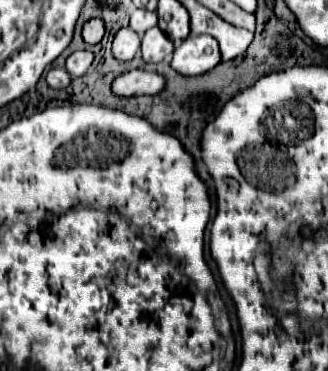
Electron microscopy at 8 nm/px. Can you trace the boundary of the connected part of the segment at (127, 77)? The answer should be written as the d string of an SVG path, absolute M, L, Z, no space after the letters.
M133 69L127 71L119 77L113 79L111 89L119 97L139 97L139 95L157 95L163 89L163 75L143 71L143 69Z

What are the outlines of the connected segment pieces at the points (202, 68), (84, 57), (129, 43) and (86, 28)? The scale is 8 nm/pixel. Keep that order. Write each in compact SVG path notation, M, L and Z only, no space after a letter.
M189 35L175 51L171 67L187 77L203 75L221 61L219 45L211 35Z
M75 51L73 55L67 57L67 71L71 77L79 77L85 75L85 71L89 69L93 61L93 53L91 51Z
M121 27L113 39L113 57L119 61L131 61L139 51L139 35L131 27Z
M89 19L83 25L83 41L87 45L97 45L103 39L103 33L105 33L105 25L101 19Z

